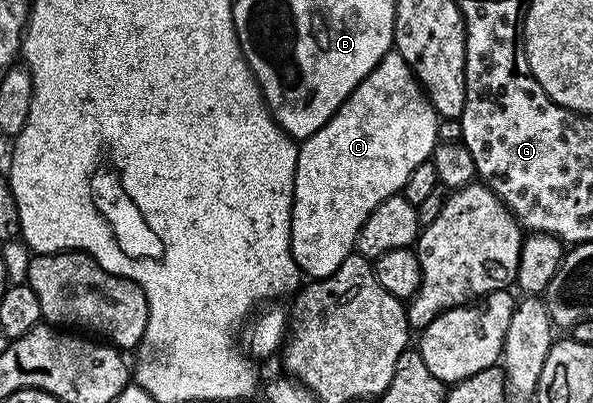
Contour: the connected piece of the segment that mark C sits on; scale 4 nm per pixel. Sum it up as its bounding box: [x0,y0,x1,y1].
[291,50,439,280]

